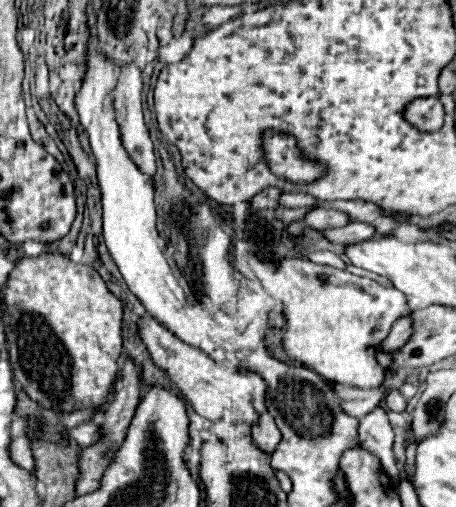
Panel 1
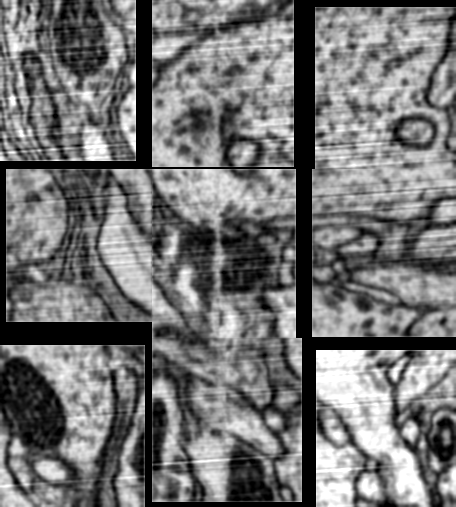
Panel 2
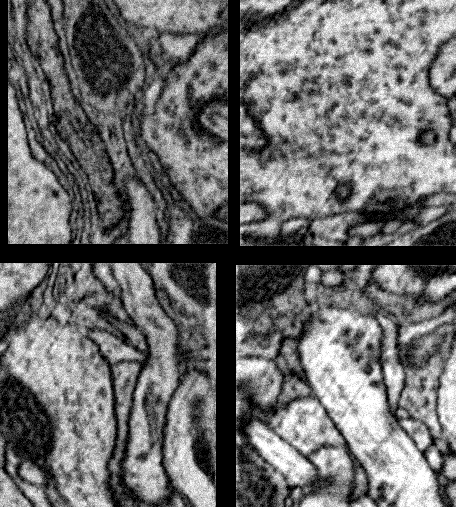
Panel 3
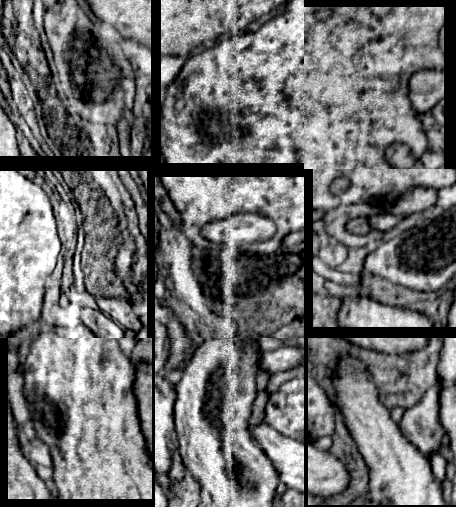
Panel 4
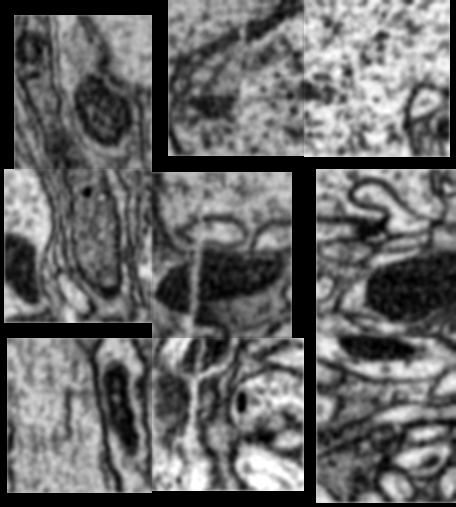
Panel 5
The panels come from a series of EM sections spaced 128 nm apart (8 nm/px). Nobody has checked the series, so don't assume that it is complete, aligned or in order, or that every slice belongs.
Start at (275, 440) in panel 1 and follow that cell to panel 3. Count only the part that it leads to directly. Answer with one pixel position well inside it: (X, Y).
(305, 424)

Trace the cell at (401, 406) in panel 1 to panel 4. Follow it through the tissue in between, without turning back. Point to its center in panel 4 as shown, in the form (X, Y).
(421, 424)

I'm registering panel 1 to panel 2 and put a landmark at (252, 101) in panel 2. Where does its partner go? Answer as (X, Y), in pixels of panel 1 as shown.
(280, 85)

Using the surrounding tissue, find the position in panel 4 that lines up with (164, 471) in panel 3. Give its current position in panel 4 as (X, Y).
(180, 461)

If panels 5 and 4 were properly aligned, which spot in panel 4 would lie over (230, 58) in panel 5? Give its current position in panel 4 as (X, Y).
(223, 57)

